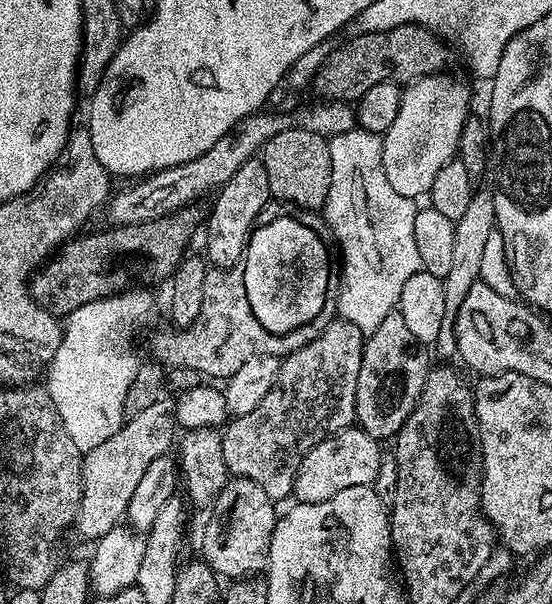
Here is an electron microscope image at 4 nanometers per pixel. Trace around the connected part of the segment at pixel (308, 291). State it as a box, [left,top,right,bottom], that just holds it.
[240,217,329,335]

